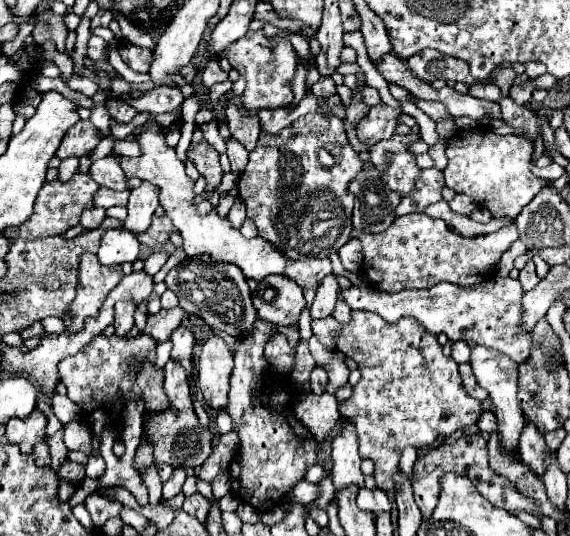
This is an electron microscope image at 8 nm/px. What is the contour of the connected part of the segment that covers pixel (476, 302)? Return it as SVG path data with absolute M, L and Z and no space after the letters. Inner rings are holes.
M492 277L486 283L476 287L452 287L452 283L438 283L430 289L410 289L400 293L386 293L370 285L338 289L338 299L342 299L350 309L362 309L378 313L388 319L388 323L396 323L396 319L410 315L424 323L428 331L434 335L446 333L450 341L474 341L488 349L496 349L508 355L516 363L524 363L532 349L532 333L520 333L520 317L522 317L522 299L524 291L518 279L510 277Z

